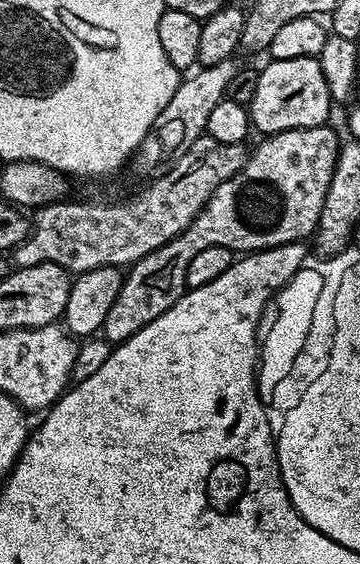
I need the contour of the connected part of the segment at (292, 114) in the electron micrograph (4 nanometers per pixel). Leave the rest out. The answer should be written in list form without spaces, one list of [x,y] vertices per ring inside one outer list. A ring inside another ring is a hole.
[[[310,56],[267,62],[259,72],[257,94],[253,94],[249,111],[254,131],[270,134],[298,128],[322,128],[330,121],[327,119],[331,116],[331,107],[333,101],[325,82],[325,74],[318,59]]]

